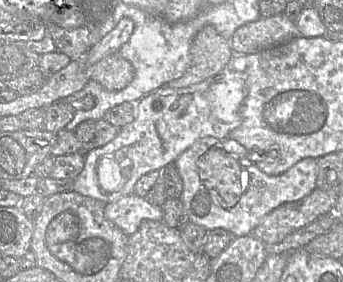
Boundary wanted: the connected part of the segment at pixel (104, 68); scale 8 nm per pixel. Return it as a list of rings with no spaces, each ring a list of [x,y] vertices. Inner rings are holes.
[[[119,53],[108,55],[90,68],[90,80],[98,82],[110,92],[120,91],[128,86],[134,74],[132,64]]]

